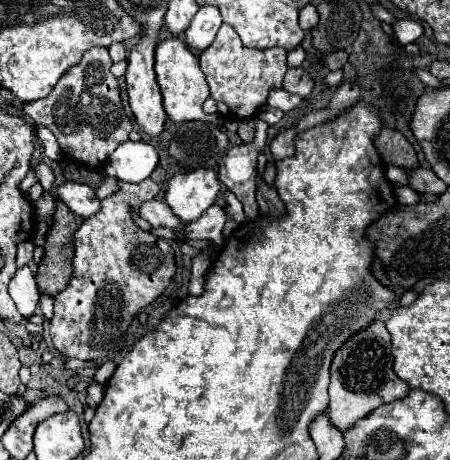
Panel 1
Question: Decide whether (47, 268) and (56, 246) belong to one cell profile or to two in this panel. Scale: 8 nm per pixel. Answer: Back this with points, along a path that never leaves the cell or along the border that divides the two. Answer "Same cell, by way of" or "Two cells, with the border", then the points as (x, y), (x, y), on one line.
Same cell, by way of (52, 258)

